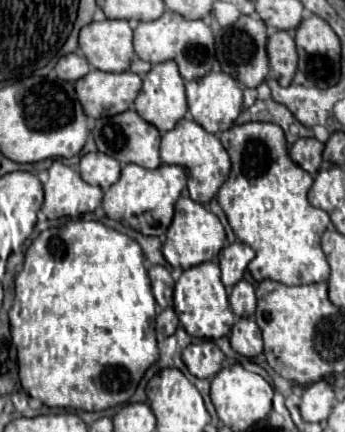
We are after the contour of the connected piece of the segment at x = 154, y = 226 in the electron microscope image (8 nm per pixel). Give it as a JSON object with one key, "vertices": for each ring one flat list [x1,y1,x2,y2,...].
{"vertices":[[125,165,117,183,113,183,103,195,103,211,109,219,123,221,143,235,163,237,171,219,173,205,187,183,187,173,177,165,159,165,157,169,143,169,139,165]]}

